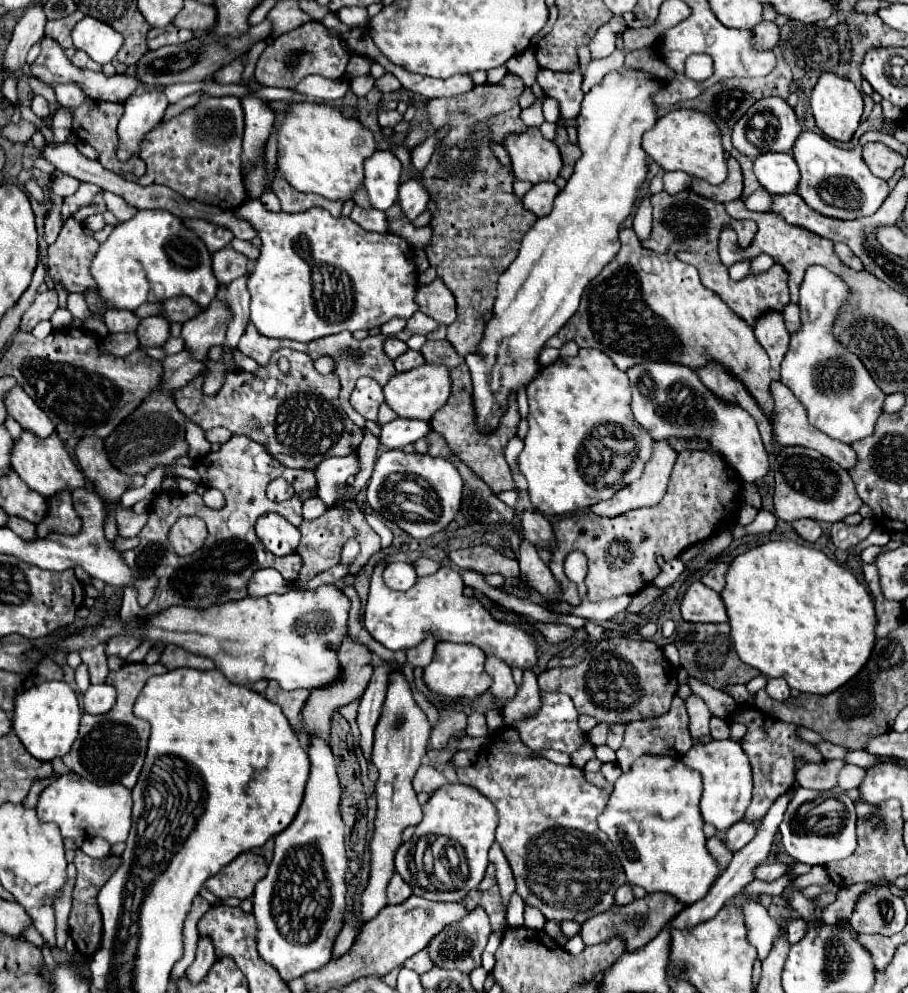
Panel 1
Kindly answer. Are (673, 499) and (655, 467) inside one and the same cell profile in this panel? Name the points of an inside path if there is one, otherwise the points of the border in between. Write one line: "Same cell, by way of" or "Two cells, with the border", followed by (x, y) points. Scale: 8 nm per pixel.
Two cells, with the border (589, 510), (601, 517), (614, 517), (625, 514), (630, 510), (636, 510), (636, 508), (659, 504), (666, 493), (678, 453)

